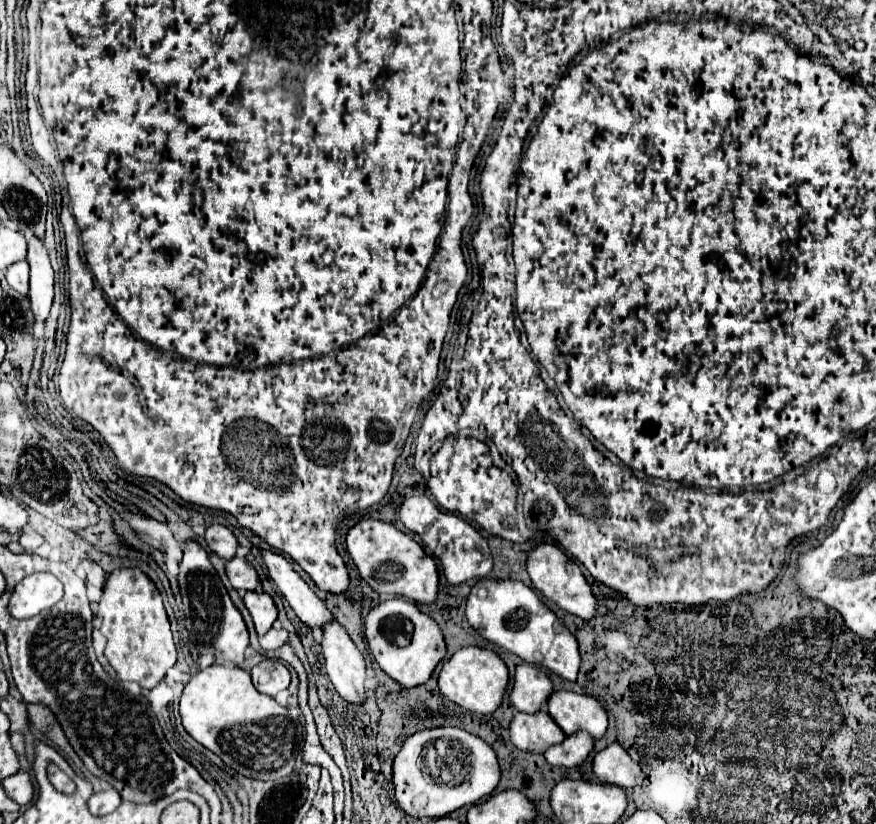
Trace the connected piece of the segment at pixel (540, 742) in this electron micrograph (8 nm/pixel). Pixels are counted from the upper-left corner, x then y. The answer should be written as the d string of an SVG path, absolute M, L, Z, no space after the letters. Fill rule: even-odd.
M516 712L510 724L512 744L524 752L544 754L550 746L560 744L564 738L566 736L560 730L560 726L546 712L536 714Z

